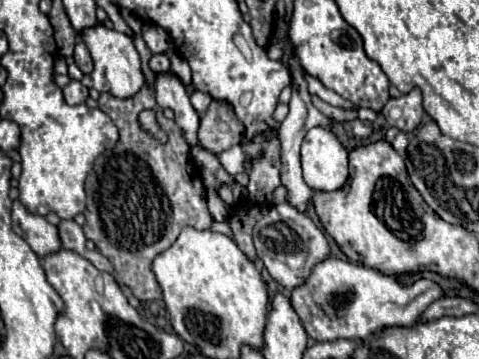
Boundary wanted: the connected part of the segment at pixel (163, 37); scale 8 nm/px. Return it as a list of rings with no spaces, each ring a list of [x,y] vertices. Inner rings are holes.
[[[153,23],[143,25],[143,39],[145,39],[145,43],[153,55],[167,53],[171,47],[169,33],[165,33],[165,29],[161,29],[159,25],[153,25]]]

